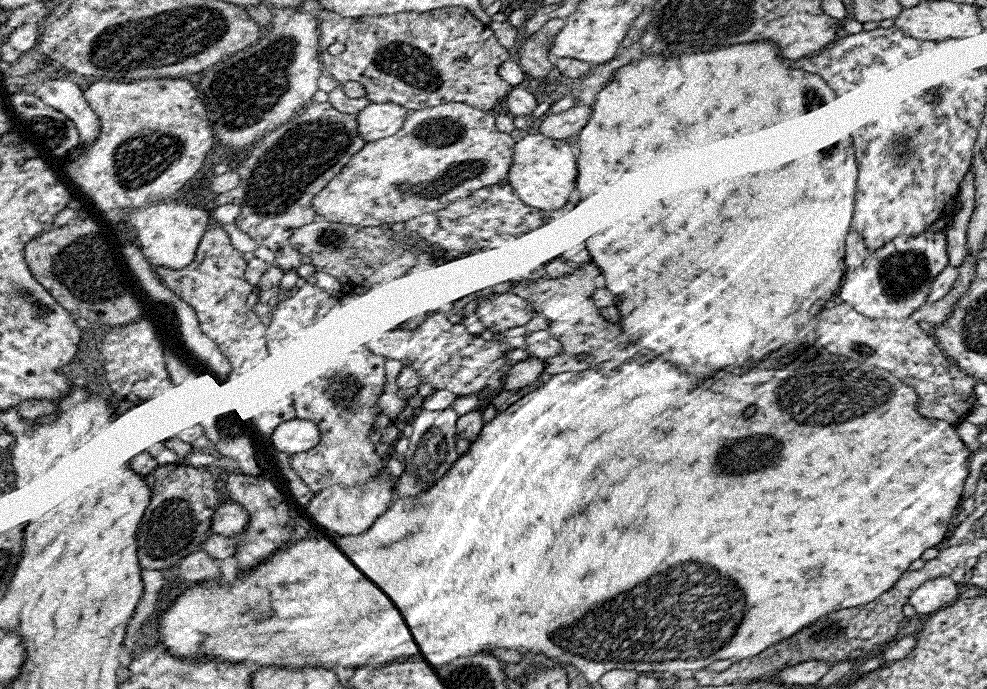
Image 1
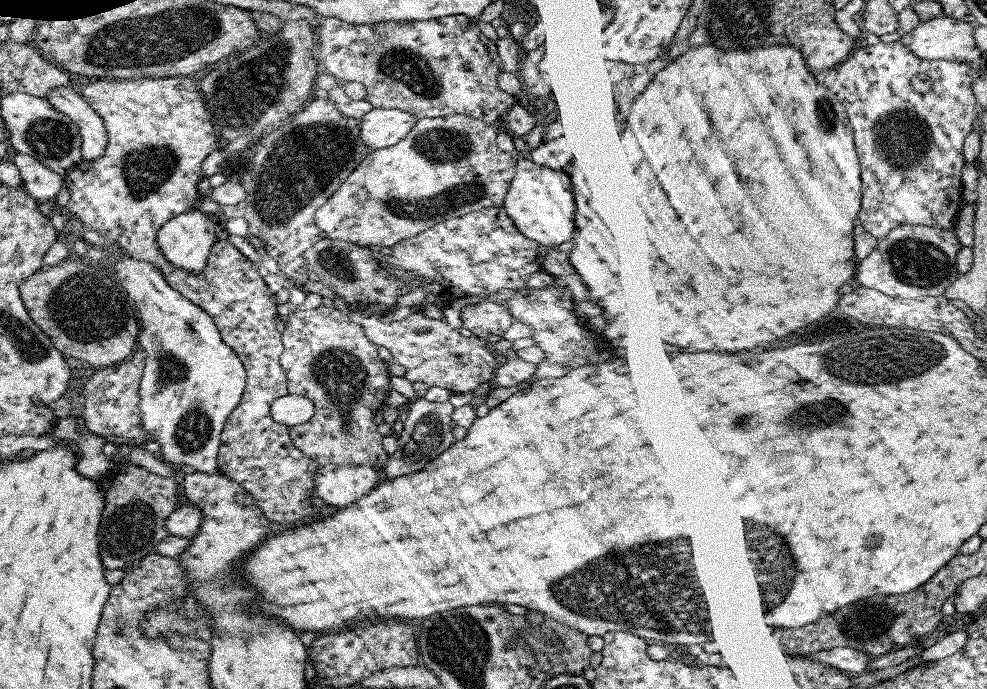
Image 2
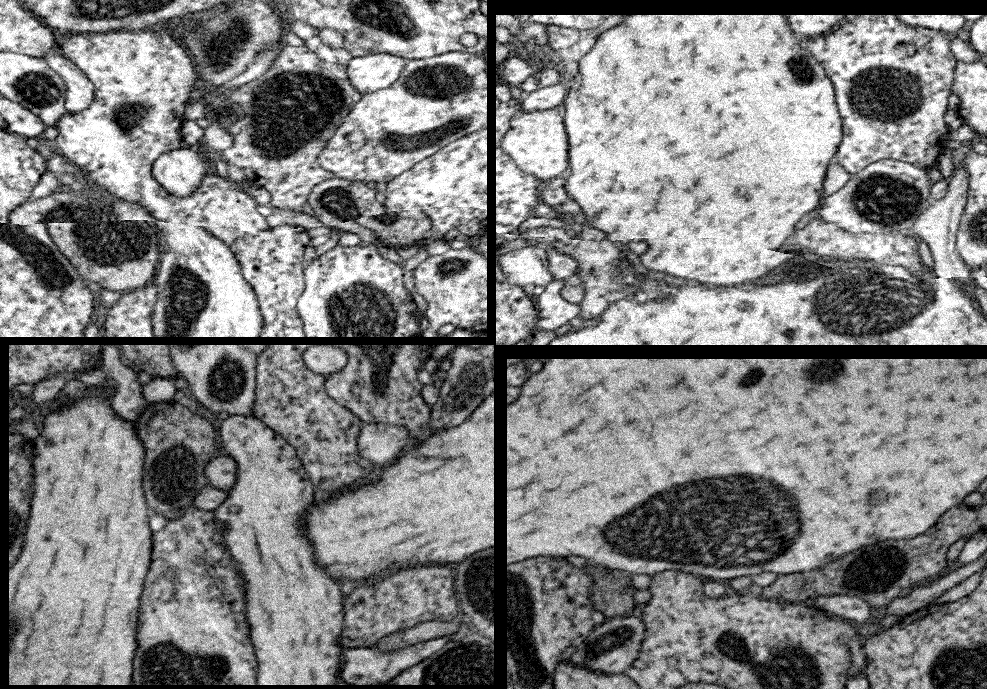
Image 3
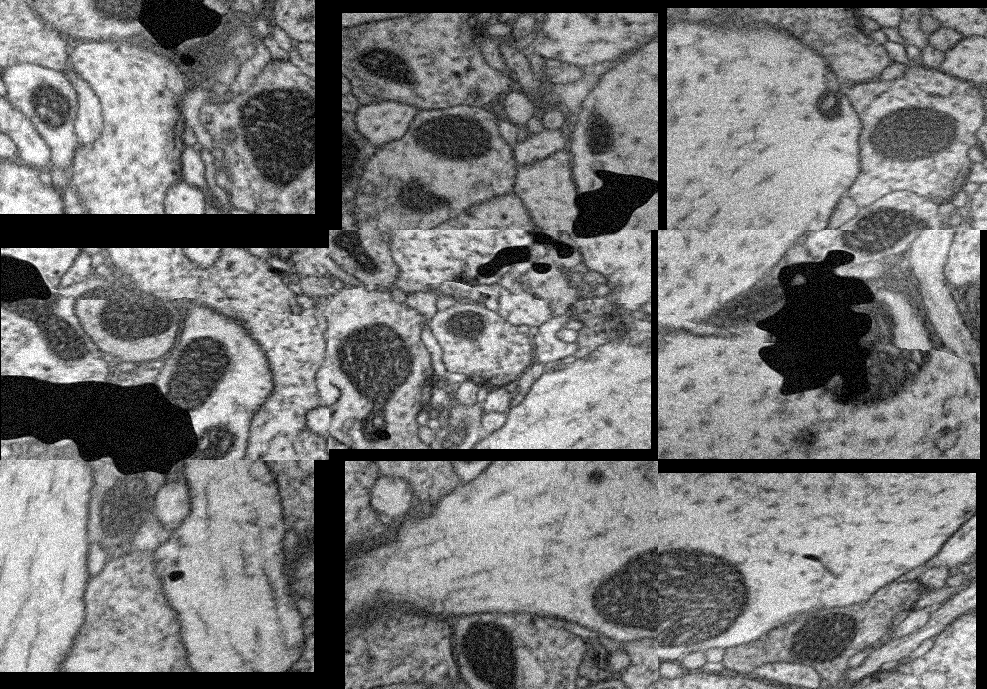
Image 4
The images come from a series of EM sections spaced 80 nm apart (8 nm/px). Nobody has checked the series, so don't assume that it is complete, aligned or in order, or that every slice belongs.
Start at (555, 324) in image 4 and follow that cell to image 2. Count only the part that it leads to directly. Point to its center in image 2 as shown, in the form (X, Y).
(516, 370)

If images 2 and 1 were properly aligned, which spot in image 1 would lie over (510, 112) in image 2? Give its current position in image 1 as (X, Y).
(508, 96)

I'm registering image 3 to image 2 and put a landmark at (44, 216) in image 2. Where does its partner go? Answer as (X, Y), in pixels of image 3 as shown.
(32, 152)

